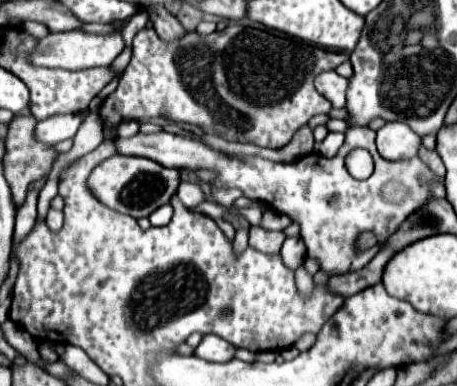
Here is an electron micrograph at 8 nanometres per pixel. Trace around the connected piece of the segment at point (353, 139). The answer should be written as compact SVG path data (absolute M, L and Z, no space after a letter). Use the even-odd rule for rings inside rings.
M349 127L345 143L333 159L325 159L319 153L311 153L293 163L273 163L257 155L233 157L227 153L215 151L201 139L181 137L167 131L153 133L153 135L137 133L135 137L129 137L129 139L115 139L115 143L121 155L147 157L161 163L163 167L213 171L215 179L209 183L211 187L241 189L245 197L263 201L277 213L283 213L291 221L297 221L301 225L299 235L307 245L307 255L315 257L321 269L327 271L329 275L349 273L365 267L375 257L379 247L359 251L357 249L359 235L365 231L371 231L379 239L379 243L383 243L393 233L397 223L401 225L415 209L419 209L429 199L431 193L427 191L425 181L441 181L429 171L429 167L423 165L419 157L413 157L409 161L393 161L393 163L385 161L375 149L375 131L369 127ZM357 147L367 149L375 161L375 173L365 181L353 179L345 167L345 157ZM385 183L407 185L407 195L397 203L387 201L381 191Z

